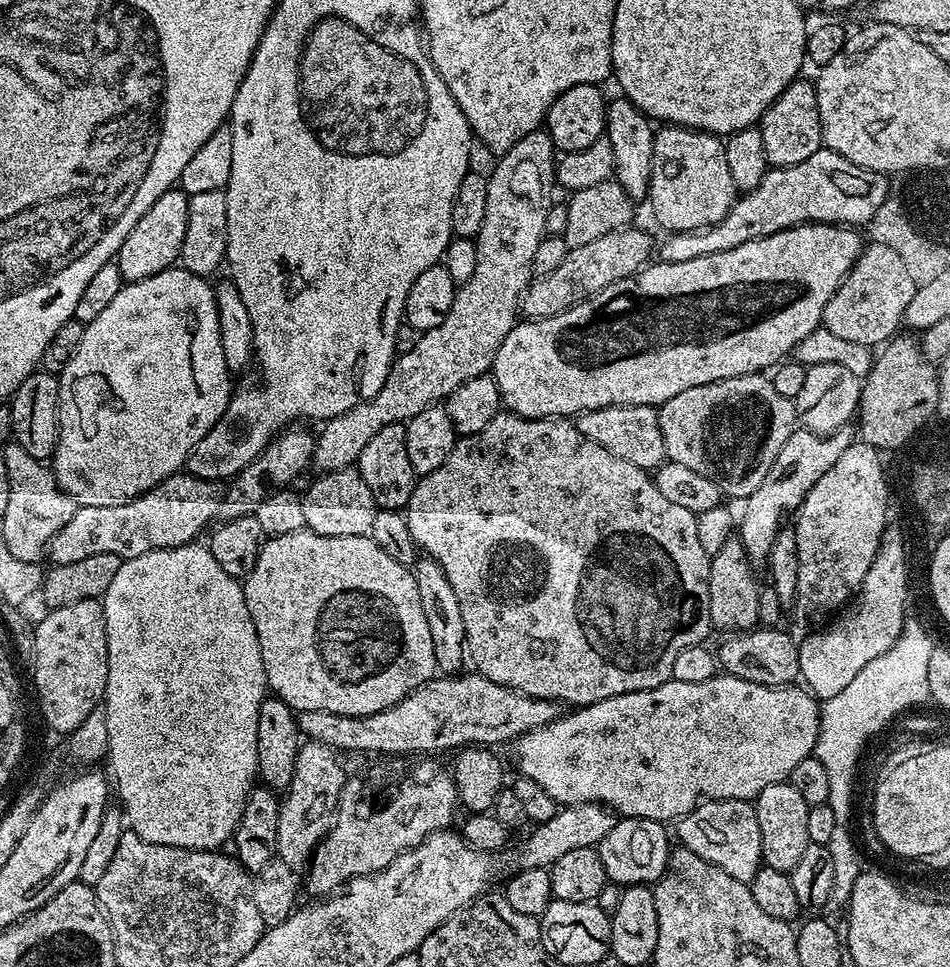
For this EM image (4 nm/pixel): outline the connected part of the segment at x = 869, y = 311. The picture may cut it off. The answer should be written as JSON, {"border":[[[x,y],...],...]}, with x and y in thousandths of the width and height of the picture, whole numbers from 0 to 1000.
{"border":[[[934,250],[921,251],[906,255],[905,266],[888,284],[874,312],[869,312],[865,332],[865,338],[874,341],[874,345],[917,361],[934,356],[948,342],[954,315],[962,308],[964,299],[944,259],[939,259]]]}

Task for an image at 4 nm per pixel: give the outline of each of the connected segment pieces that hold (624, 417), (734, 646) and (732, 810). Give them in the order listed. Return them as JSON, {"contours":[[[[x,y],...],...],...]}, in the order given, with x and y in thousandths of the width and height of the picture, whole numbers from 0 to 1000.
{"contours":[[[[647,418],[641,422],[612,426],[604,437],[609,447],[617,449],[617,453],[642,465],[642,469],[651,469],[651,474],[667,478],[667,482],[689,486],[700,479],[703,466],[697,453],[695,427],[685,418]]],[[[797,647],[785,654],[773,654],[761,659],[756,669],[756,687],[767,699],[780,699],[812,711],[827,711],[842,703],[842,668],[821,647]]],[[[742,827],[729,840],[716,845],[711,853],[715,872],[731,879],[752,896],[764,900],[768,908],[791,915],[794,904],[802,897],[802,858],[798,858],[795,830],[786,827]]]]}

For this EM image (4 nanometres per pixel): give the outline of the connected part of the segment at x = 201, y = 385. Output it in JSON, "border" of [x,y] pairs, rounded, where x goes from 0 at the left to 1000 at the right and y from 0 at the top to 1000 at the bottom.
{"border":[[[182,275],[162,283],[158,287],[149,287],[132,293],[128,300],[118,309],[116,316],[103,325],[94,335],[88,336],[86,355],[78,370],[62,386],[63,394],[63,448],[59,464],[55,467],[53,483],[59,490],[59,496],[65,505],[76,512],[84,523],[124,523],[128,519],[137,519],[166,503],[176,492],[183,492],[198,479],[198,471],[217,453],[217,449],[234,432],[238,420],[246,404],[245,386],[240,383],[238,366],[234,366],[234,350],[229,345],[229,321],[224,295],[218,289],[193,275]]]}

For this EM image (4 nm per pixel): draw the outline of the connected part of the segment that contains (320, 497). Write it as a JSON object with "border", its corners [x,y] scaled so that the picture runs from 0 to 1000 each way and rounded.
{"border":[[[361,484],[360,486],[352,486],[351,488],[342,488],[332,493],[334,496],[325,503],[324,506],[319,506],[318,512],[320,518],[318,519],[318,527],[322,531],[322,544],[327,550],[334,550],[340,554],[386,554],[392,549],[394,544],[394,532],[397,529],[397,523],[394,519],[394,511],[389,511],[389,503],[385,503],[385,498],[381,498],[381,490],[374,484]]]}

